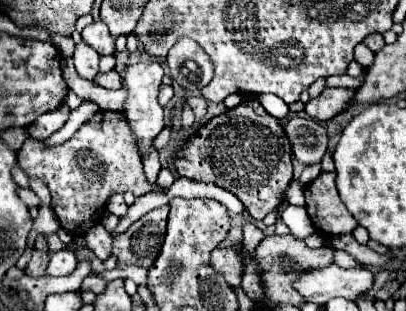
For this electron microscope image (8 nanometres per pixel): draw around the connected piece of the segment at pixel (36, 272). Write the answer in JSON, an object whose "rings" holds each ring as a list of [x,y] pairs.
{"rings":[[[34,251],[32,253],[32,259],[26,267],[26,275],[32,275],[32,277],[42,277],[46,275],[46,267],[48,267],[48,261],[50,261],[50,255],[44,253],[44,251]]]}

